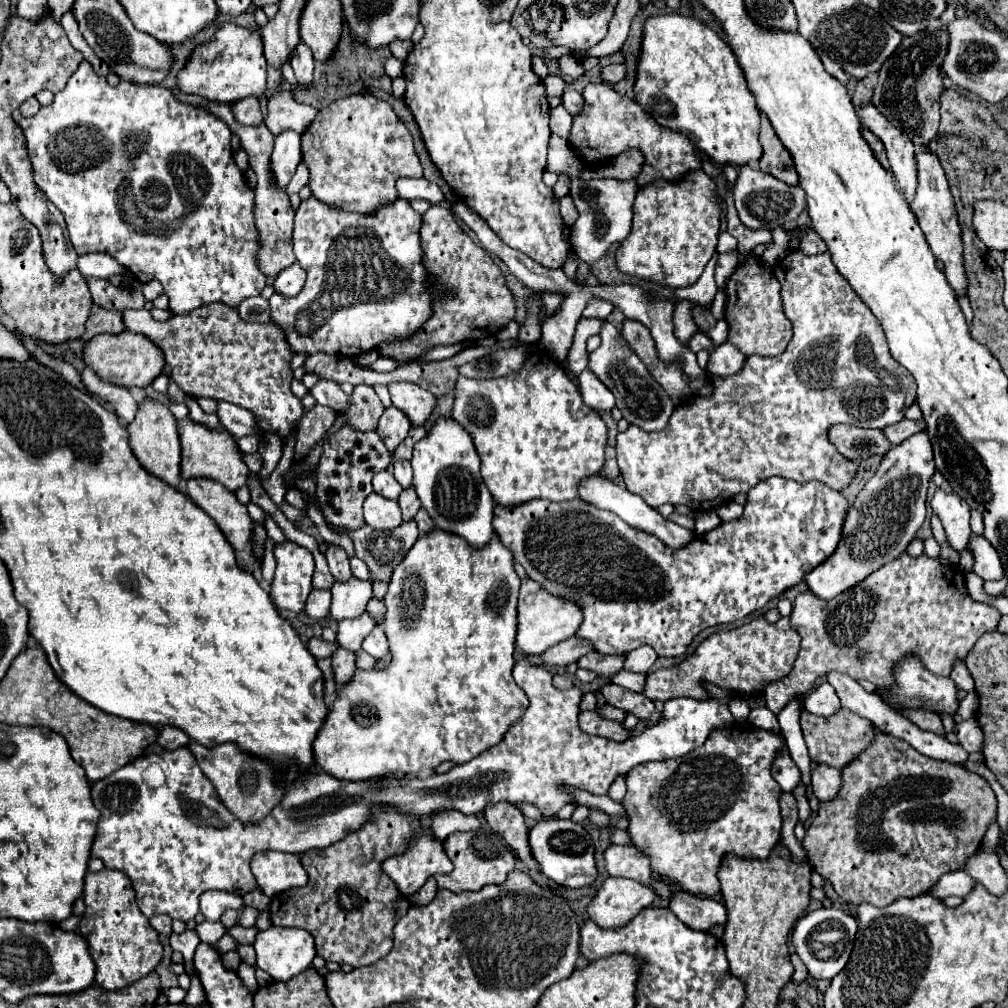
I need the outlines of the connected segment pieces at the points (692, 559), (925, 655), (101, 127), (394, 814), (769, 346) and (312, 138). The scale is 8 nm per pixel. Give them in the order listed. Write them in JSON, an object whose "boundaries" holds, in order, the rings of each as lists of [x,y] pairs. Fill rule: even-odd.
{"boundaries":[[[[768,478],[768,480],[760,482],[760,484],[756,484],[748,492],[748,506],[744,506],[744,516],[740,520],[720,524],[718,528],[714,528],[714,530],[710,530],[710,532],[694,538],[688,546],[678,548],[678,550],[668,548],[666,544],[662,544],[652,534],[646,534],[642,530],[636,530],[636,528],[628,526],[614,512],[594,508],[592,504],[586,504],[580,498],[568,500],[568,502],[532,500],[532,502],[520,504],[516,508],[496,506],[496,510],[494,510],[494,530],[496,530],[498,538],[502,540],[502,544],[512,552],[514,560],[524,566],[526,574],[532,580],[536,580],[548,592],[552,592],[556,596],[562,596],[562,598],[566,598],[566,600],[570,600],[570,602],[574,602],[574,604],[578,604],[582,608],[584,622],[580,624],[576,636],[590,640],[594,644],[596,652],[600,652],[600,654],[628,654],[628,652],[640,648],[642,644],[648,644],[648,646],[652,646],[656,650],[658,656],[670,656],[672,658],[672,656],[682,656],[686,652],[686,648],[690,646],[690,642],[694,640],[694,636],[698,632],[702,632],[704,628],[710,628],[710,626],[716,626],[716,624],[732,624],[736,620],[742,620],[750,612],[760,610],[772,598],[780,596],[784,590],[788,590],[788,588],[796,586],[798,582],[802,582],[804,576],[810,570],[814,570],[818,564],[822,564],[826,558],[830,558],[834,554],[834,550],[836,550],[836,546],[840,542],[840,536],[842,536],[842,524],[844,524],[844,518],[848,514],[848,508],[850,508],[850,502],[842,496],[842,492],[838,492],[834,488],[828,488],[822,482],[806,482],[806,484],[800,484],[800,482],[784,480],[784,478]]],[[[904,552],[900,558],[884,564],[864,582],[852,586],[852,590],[842,592],[830,602],[820,600],[812,592],[798,594],[794,600],[794,610],[790,614],[790,624],[802,638],[800,652],[796,664],[792,666],[792,672],[784,676],[784,680],[776,680],[768,684],[768,688],[764,688],[768,708],[778,714],[794,696],[806,694],[814,686],[814,682],[830,670],[848,674],[854,680],[866,678],[876,686],[892,684],[892,664],[906,654],[918,654],[930,672],[936,672],[938,676],[950,676],[954,660],[966,658],[976,640],[984,632],[996,630],[1000,620],[1000,612],[984,602],[972,600],[964,584],[964,574],[958,568],[946,570],[934,558],[928,558],[924,554],[912,558]]],[[[86,60],[72,74],[64,92],[54,94],[52,104],[41,106],[36,116],[29,118],[22,117],[20,111],[15,110],[12,113],[12,118],[26,136],[26,148],[28,148],[28,156],[32,162],[34,184],[64,214],[70,242],[80,256],[92,254],[92,252],[104,252],[104,254],[112,256],[118,264],[128,268],[140,282],[158,280],[164,286],[164,294],[170,298],[172,314],[192,312],[192,310],[196,310],[204,304],[210,304],[210,302],[222,302],[226,306],[236,308],[236,304],[240,304],[244,298],[260,296],[260,292],[266,286],[266,276],[258,270],[256,258],[254,258],[254,254],[258,250],[258,232],[254,226],[254,190],[246,184],[244,174],[238,170],[238,166],[232,158],[232,148],[230,148],[232,132],[220,118],[216,118],[208,110],[180,104],[172,96],[170,90],[160,88],[160,86],[144,88],[144,86],[132,84],[128,80],[122,80],[118,86],[110,86],[106,82],[106,78],[98,76]]],[[[372,808],[372,814],[372,822],[348,834],[338,844],[304,852],[300,858],[310,878],[308,884],[274,896],[268,908],[274,926],[304,928],[314,936],[318,956],[326,962],[350,964],[354,968],[378,962],[392,948],[392,928],[410,904],[382,872],[380,864],[394,854],[402,854],[420,828],[414,816],[400,814],[394,808]]],[[[750,258],[742,264],[726,284],[726,322],[730,324],[730,342],[738,346],[746,356],[776,356],[782,354],[792,338],[792,322],[782,312],[780,282],[770,270],[764,270],[758,258]]],[[[352,94],[318,110],[316,118],[302,134],[302,162],[308,166],[308,188],[316,200],[332,208],[358,214],[372,214],[376,208],[392,204],[392,200],[398,198],[396,182],[400,178],[422,176],[422,164],[414,152],[410,130],[398,120],[390,104],[368,94]]]]}

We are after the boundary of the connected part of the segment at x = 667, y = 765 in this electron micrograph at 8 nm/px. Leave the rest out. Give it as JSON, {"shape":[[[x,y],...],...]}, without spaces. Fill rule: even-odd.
{"shape":[[[732,724],[732,728],[716,728],[716,732],[712,732],[696,752],[688,752],[688,756],[664,762],[642,762],[632,768],[626,774],[628,792],[622,804],[630,820],[628,832],[632,844],[650,858],[652,870],[670,880],[678,880],[688,892],[712,898],[720,894],[716,874],[726,854],[766,860],[780,842],[782,816],[778,800],[782,790],[772,778],[772,760],[776,760],[784,744],[782,734]]]}

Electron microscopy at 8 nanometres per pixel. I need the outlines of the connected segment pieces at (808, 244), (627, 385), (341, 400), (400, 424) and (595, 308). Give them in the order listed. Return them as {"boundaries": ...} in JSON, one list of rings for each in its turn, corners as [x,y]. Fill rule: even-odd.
{"boundaries":[[[[796,226],[796,228],[788,230],[788,232],[786,232],[788,238],[790,238],[790,234],[794,234],[796,230],[802,234],[802,238],[800,238],[800,250],[802,250],[804,254],[822,254],[822,252],[826,252],[824,240],[822,240],[810,226]]],[[[606,322],[602,326],[600,338],[602,338],[602,344],[588,356],[588,370],[592,370],[608,386],[608,390],[616,398],[616,406],[622,410],[624,418],[630,424],[636,424],[636,426],[644,428],[646,432],[664,430],[670,414],[674,412],[672,400],[668,398],[664,388],[648,374],[648,370],[644,368],[640,358],[630,350],[630,346],[622,338],[622,334],[610,322]]],[[[320,380],[314,388],[310,388],[310,394],[318,404],[328,406],[336,412],[342,412],[350,400],[350,396],[344,393],[340,384],[332,380]]],[[[390,406],[390,408],[384,410],[384,414],[382,414],[380,420],[378,420],[378,428],[376,428],[378,436],[382,438],[382,442],[386,444],[386,448],[388,448],[390,452],[394,452],[396,446],[406,438],[408,430],[410,430],[410,422],[408,422],[406,416],[404,416],[398,408],[394,408],[394,406]]],[[[590,298],[582,316],[584,318],[608,318],[612,314],[614,306],[608,300],[598,300],[598,298]]]]}

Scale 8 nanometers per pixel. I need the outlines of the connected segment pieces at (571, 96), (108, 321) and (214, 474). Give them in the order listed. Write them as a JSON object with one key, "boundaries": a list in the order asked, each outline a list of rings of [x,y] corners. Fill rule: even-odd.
{"boundaries":[[[[576,90],[565,91],[562,95],[563,105],[566,106],[566,110],[576,116],[582,112],[582,106],[584,106],[584,98],[582,94]]],[[[94,306],[84,330],[84,336],[80,338],[82,342],[88,342],[90,338],[94,338],[96,334],[120,334],[124,332],[126,326],[122,322],[122,314],[118,310],[102,310],[100,306]]],[[[192,420],[178,422],[178,432],[180,432],[180,444],[182,444],[182,480],[212,478],[212,480],[222,482],[232,492],[246,484],[250,470],[244,464],[238,444],[232,434],[228,434],[226,430],[208,428]]]]}

